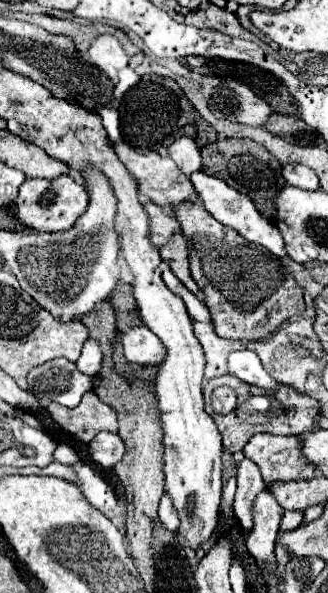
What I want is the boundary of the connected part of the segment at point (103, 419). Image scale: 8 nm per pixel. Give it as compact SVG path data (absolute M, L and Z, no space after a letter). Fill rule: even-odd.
M93 391L83 395L81 403L73 409L59 403L49 403L47 411L55 423L83 443L89 443L99 431L117 431L115 411L101 403Z

